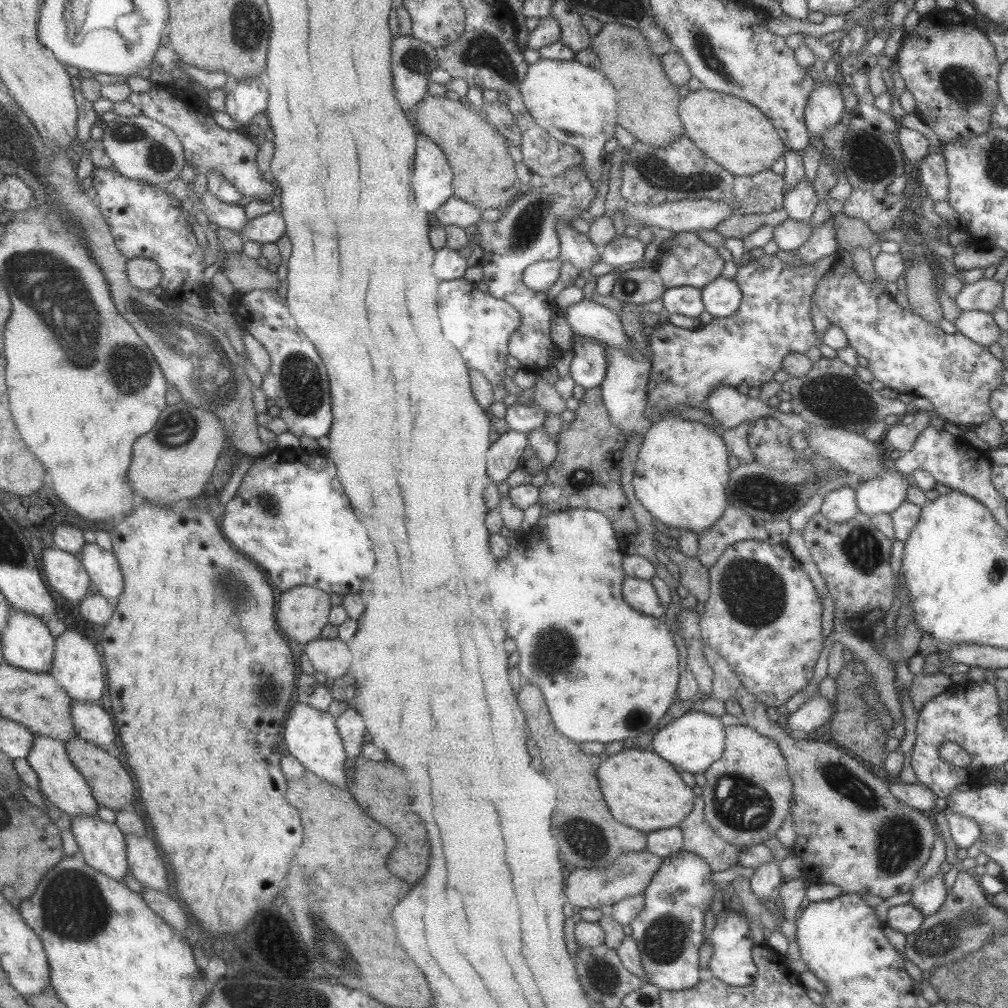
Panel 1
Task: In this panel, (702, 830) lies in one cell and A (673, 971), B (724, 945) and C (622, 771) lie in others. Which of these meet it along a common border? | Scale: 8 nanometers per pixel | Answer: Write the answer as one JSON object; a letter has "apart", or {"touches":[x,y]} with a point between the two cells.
{"A":{"touches":[698,857]},"B":"apart","C":{"touches":[688,811]}}

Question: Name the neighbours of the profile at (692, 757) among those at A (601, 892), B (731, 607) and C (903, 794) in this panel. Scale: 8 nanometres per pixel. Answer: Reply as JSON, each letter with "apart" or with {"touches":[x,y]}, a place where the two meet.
{"A":"apart","B":"apart","C":"apart"}

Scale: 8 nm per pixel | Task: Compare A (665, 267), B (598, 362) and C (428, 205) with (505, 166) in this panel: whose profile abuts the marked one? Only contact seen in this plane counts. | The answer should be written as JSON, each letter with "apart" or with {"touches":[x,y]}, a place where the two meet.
{"A":"apart","B":"apart","C":{"touches":[443,154]}}

